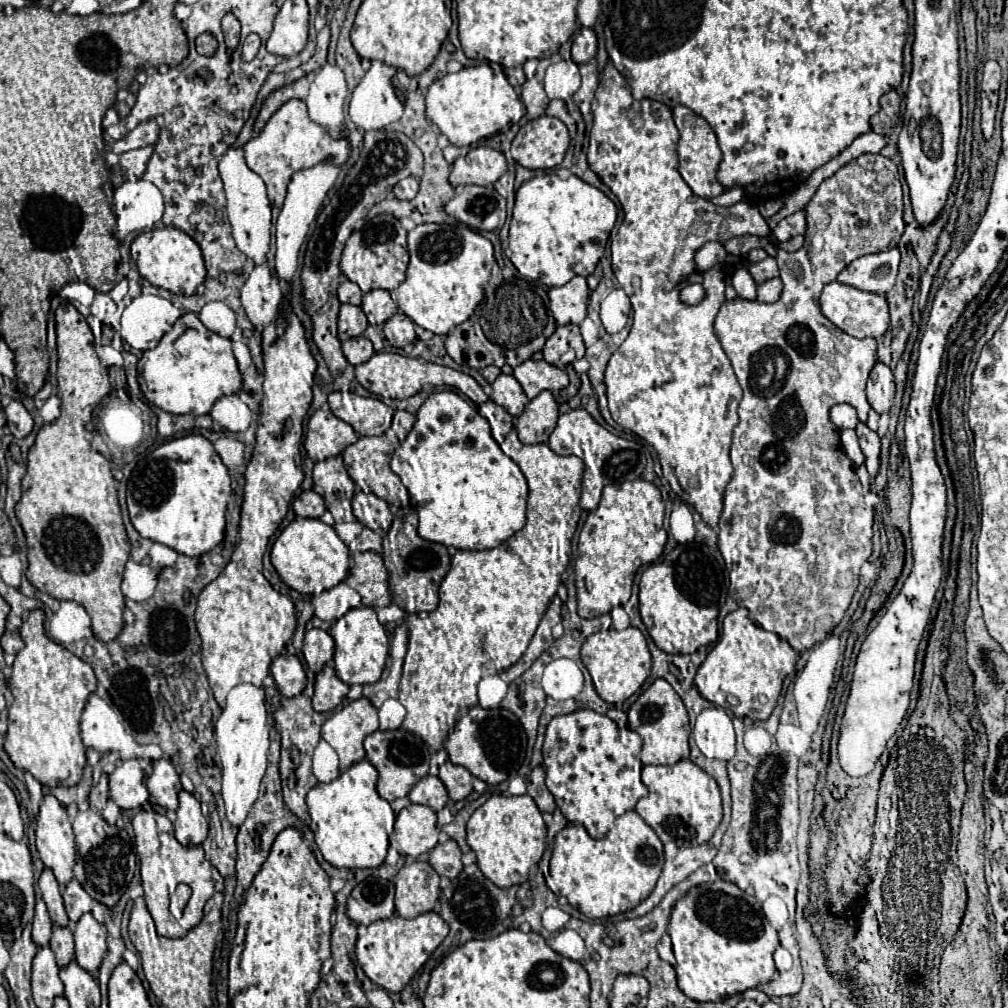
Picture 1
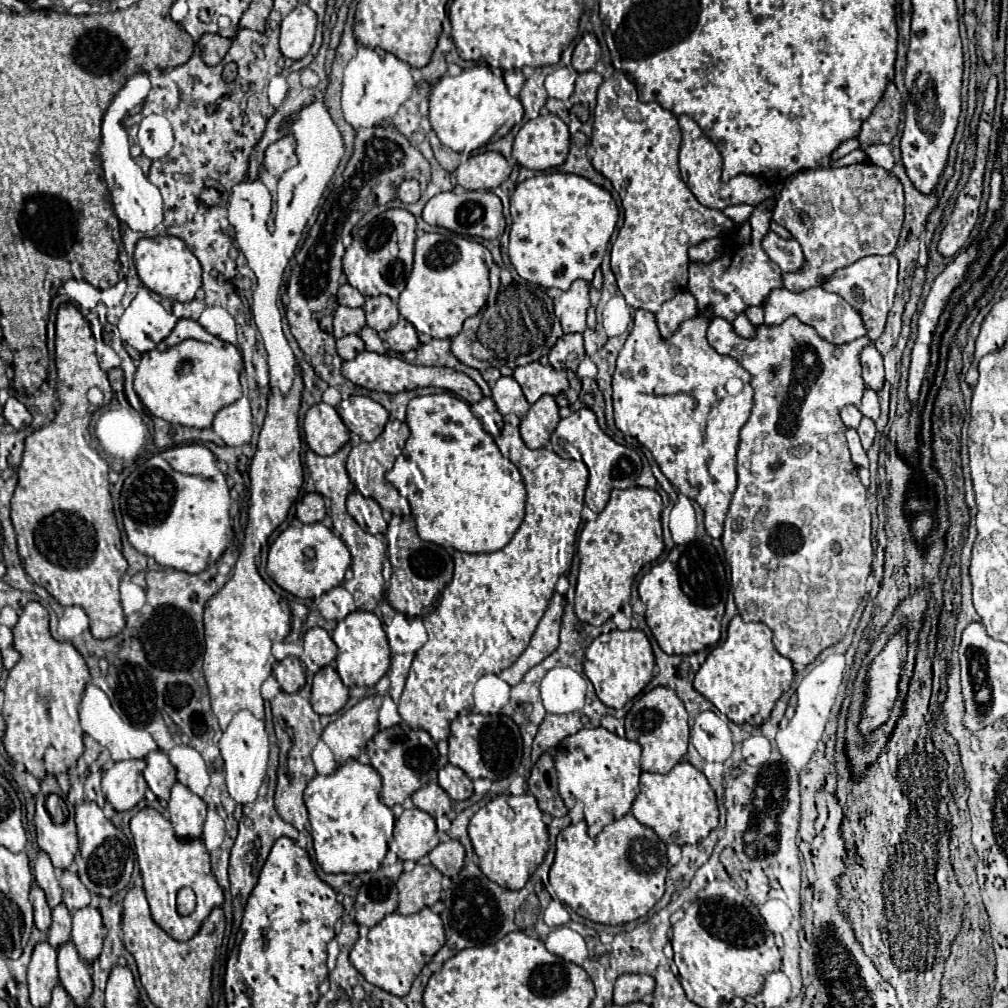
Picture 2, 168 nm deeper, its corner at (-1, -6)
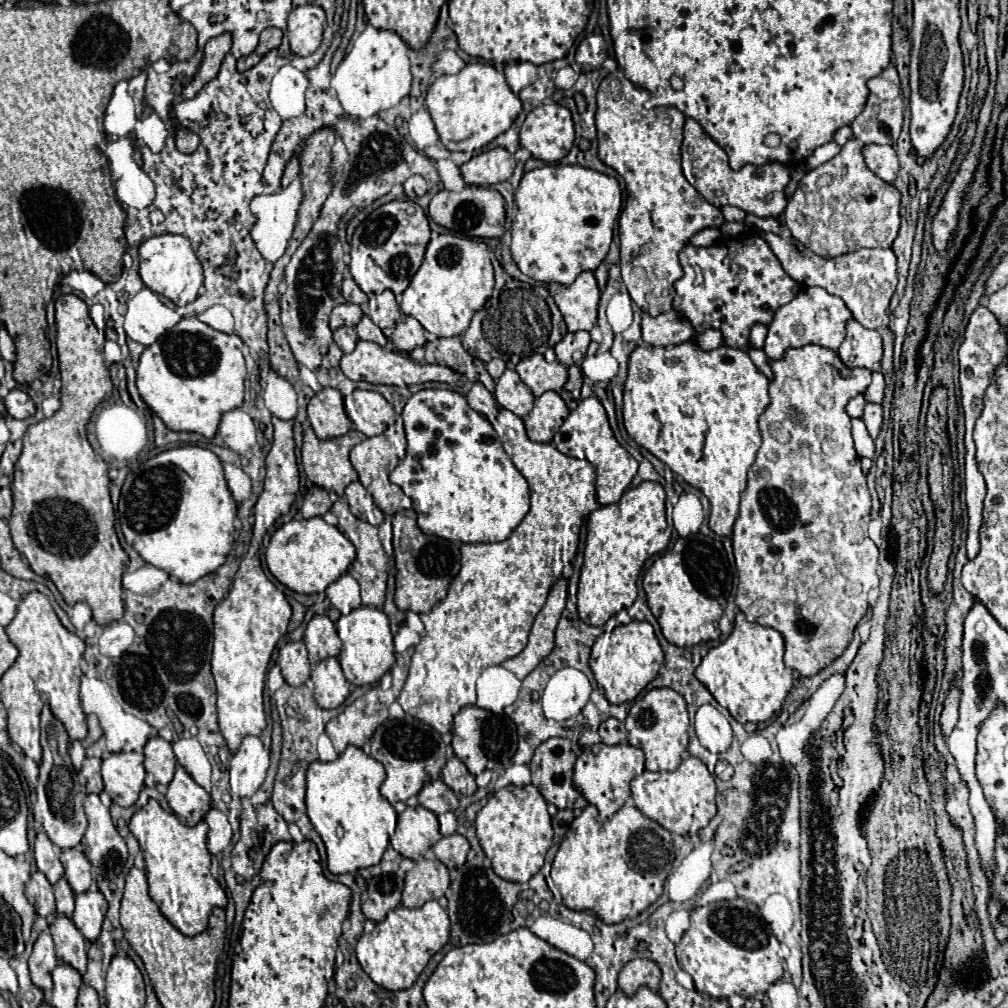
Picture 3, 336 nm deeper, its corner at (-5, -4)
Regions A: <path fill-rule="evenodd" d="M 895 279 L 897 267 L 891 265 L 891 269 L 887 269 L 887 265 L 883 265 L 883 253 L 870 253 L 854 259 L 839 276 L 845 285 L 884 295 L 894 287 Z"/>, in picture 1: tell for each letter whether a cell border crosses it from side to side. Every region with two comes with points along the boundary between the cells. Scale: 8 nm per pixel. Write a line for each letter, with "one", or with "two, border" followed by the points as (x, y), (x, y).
A: one

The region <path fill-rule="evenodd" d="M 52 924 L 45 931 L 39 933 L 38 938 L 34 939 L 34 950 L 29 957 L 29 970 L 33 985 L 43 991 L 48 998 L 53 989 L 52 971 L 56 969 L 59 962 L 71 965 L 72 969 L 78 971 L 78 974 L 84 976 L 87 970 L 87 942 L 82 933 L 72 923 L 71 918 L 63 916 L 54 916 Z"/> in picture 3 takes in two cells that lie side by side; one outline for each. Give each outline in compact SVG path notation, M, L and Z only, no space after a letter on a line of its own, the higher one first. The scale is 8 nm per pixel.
M54 916L48 930L54 941L59 962L71 965L72 969L84 976L87 970L87 942L72 923L71 918Z
M48 929L34 940L34 950L28 960L31 981L48 998L53 989L52 971L59 965L59 957Z

